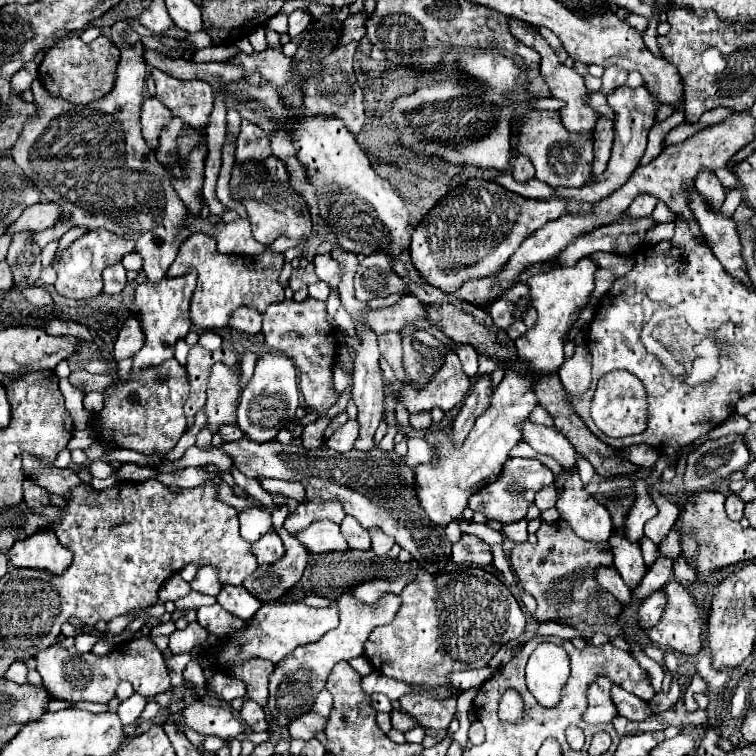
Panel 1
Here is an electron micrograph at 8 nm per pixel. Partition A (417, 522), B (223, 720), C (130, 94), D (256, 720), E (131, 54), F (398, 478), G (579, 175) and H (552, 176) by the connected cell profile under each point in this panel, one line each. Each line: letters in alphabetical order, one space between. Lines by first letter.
A F
B
C E
D
G H

